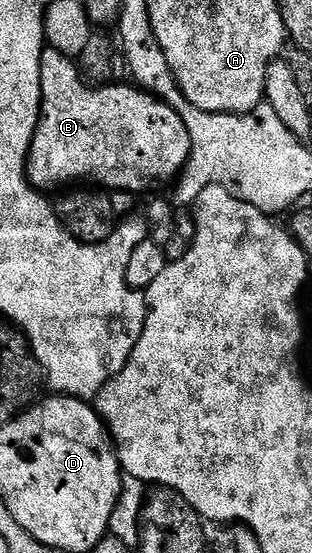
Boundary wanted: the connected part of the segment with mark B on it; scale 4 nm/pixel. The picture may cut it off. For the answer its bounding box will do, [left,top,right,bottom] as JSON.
[28,48,192,192]

